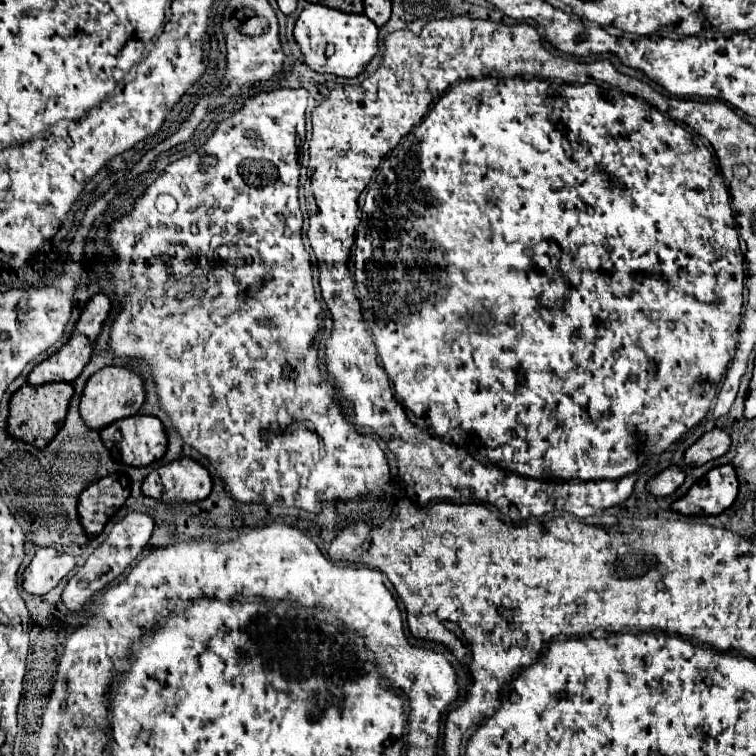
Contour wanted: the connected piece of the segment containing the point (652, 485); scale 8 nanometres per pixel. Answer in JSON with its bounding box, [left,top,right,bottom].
[648,465,684,497]

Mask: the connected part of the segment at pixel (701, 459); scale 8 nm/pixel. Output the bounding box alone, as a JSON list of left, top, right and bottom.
[684,429,730,467]

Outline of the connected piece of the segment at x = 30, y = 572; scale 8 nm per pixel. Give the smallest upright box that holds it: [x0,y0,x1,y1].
[22,547,76,597]

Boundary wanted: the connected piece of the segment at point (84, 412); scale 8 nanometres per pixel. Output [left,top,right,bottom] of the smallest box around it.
[80,367,144,431]

